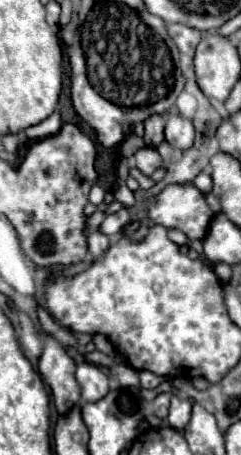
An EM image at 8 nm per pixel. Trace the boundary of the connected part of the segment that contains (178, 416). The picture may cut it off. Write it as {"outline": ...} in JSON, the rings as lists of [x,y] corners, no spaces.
{"outline":[[[173,395],[167,423],[175,429],[183,429],[189,423],[189,417],[191,417],[191,401],[183,395]]]}

